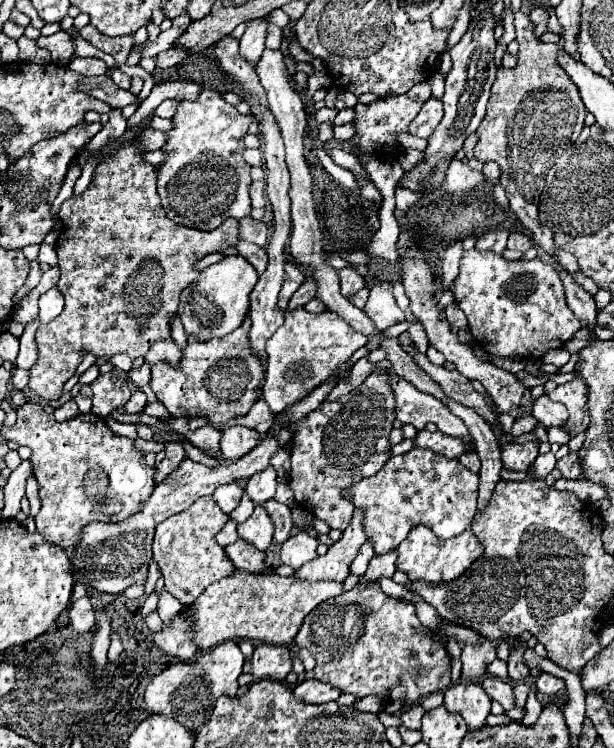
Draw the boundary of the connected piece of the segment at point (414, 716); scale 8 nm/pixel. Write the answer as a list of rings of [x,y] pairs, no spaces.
[[[416,704],[416,706],[412,706],[412,708],[406,708],[404,712],[402,712],[402,724],[408,728],[408,730],[420,730],[420,720],[422,720],[422,716],[424,716],[424,708],[420,706],[420,704]]]

